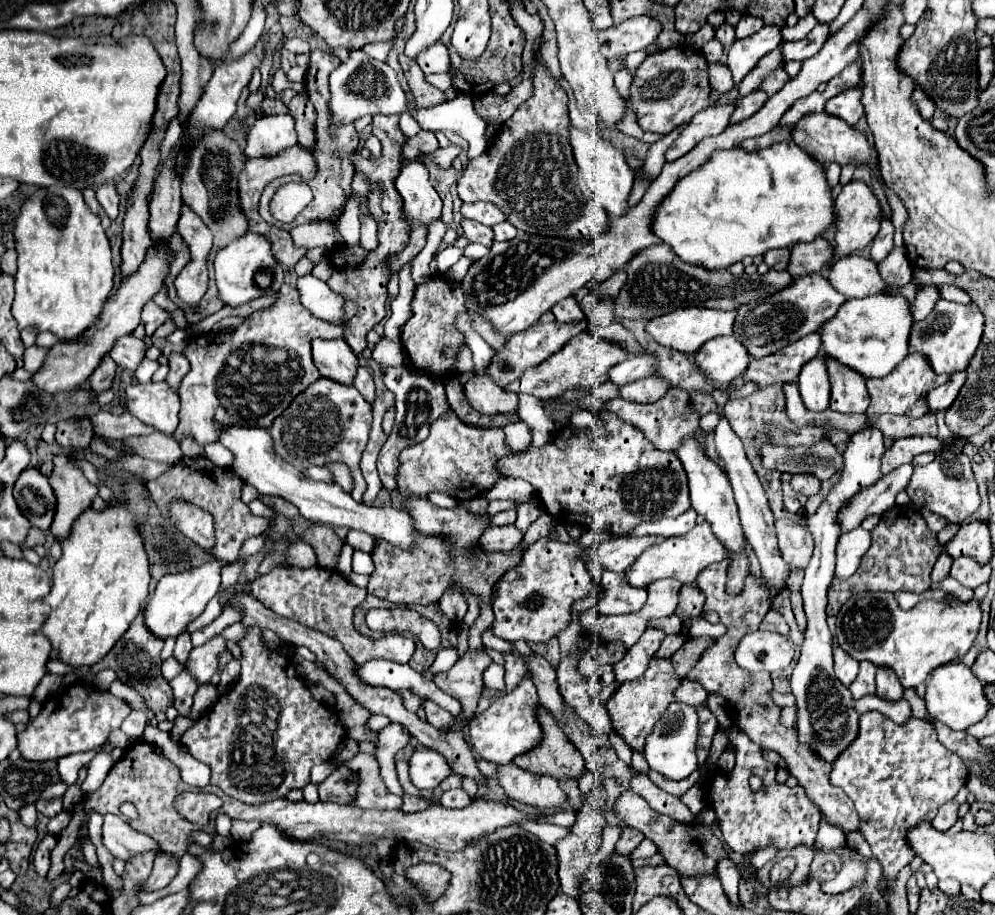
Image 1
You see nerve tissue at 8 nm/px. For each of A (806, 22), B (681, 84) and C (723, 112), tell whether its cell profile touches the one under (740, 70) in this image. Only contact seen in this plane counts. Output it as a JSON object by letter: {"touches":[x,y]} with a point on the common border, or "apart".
{"A":{"touches":[780,33]},"B":"apart","C":"apart"}

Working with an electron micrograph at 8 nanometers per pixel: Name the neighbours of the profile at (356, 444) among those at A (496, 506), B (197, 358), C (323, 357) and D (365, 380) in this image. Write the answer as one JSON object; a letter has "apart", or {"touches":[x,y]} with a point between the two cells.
{"A":"apart","B":{"touches":[294,398]},"C":{"touches":[336,381]},"D":{"touches":[360,394]}}

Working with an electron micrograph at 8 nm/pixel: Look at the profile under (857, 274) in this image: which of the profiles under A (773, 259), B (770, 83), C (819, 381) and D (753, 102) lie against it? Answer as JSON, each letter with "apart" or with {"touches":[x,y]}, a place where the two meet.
{"A":"apart","B":"apart","C":"apart","D":"apart"}

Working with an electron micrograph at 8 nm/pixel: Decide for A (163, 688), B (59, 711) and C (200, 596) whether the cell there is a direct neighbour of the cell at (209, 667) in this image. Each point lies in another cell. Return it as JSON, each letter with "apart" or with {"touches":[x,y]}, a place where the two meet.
{"A":"apart","B":"apart","C":"apart"}

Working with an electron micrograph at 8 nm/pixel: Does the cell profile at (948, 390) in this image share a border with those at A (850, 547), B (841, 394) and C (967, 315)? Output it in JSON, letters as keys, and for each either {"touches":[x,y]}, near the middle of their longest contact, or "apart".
{"A":"apart","B":"apart","C":{"touches":[957,371]}}

